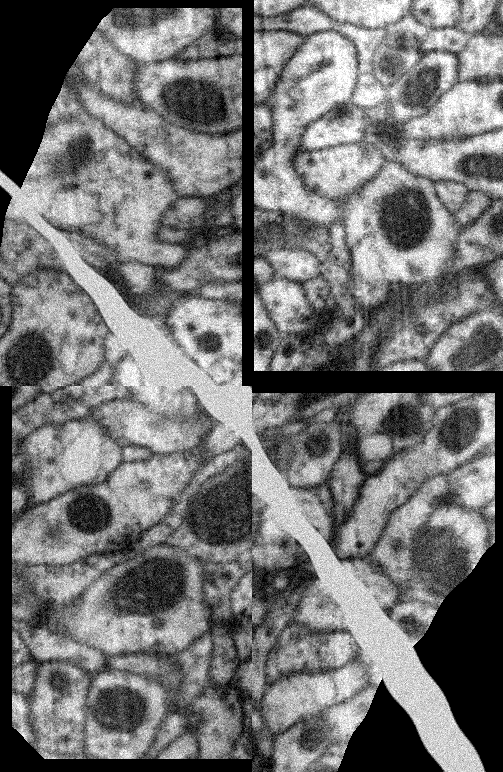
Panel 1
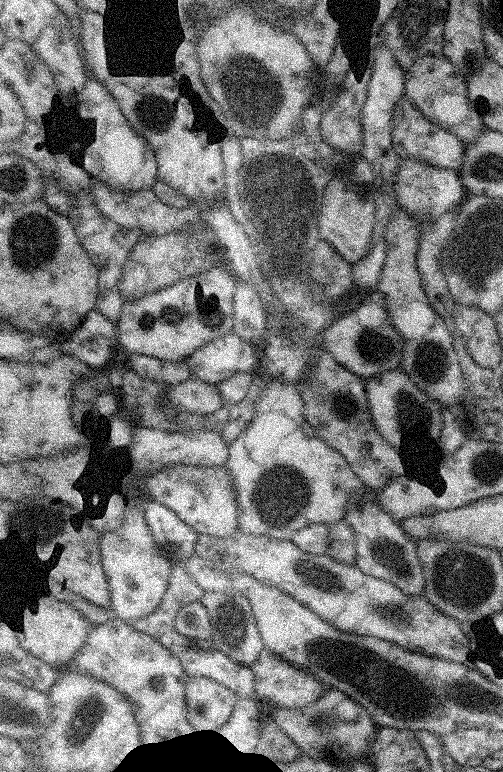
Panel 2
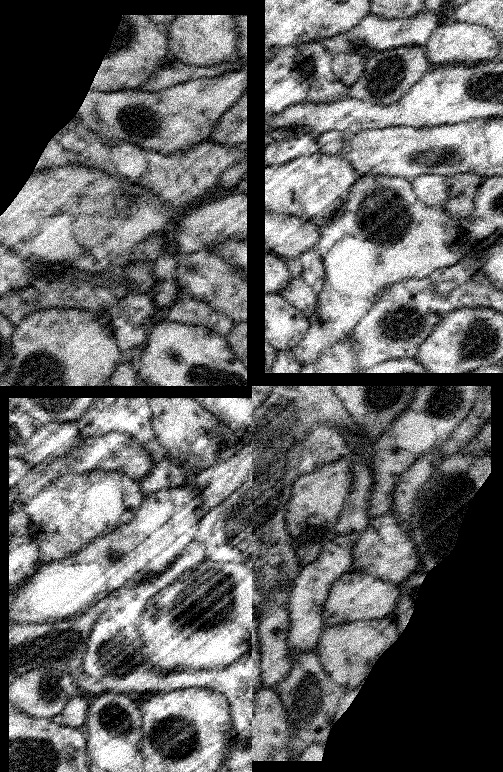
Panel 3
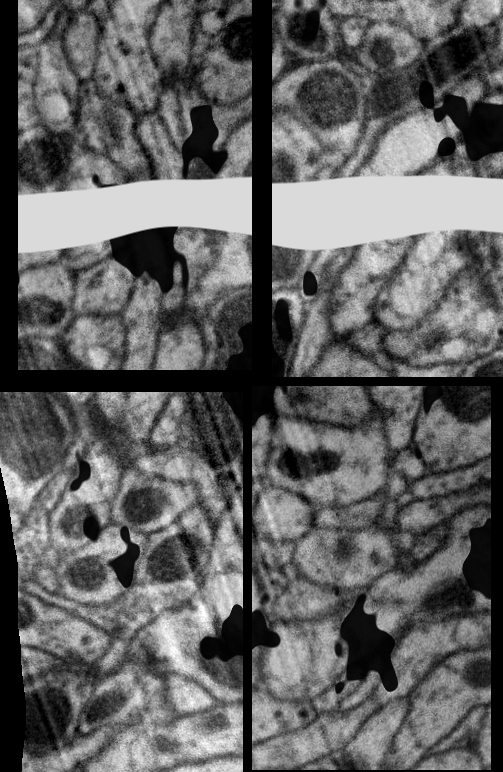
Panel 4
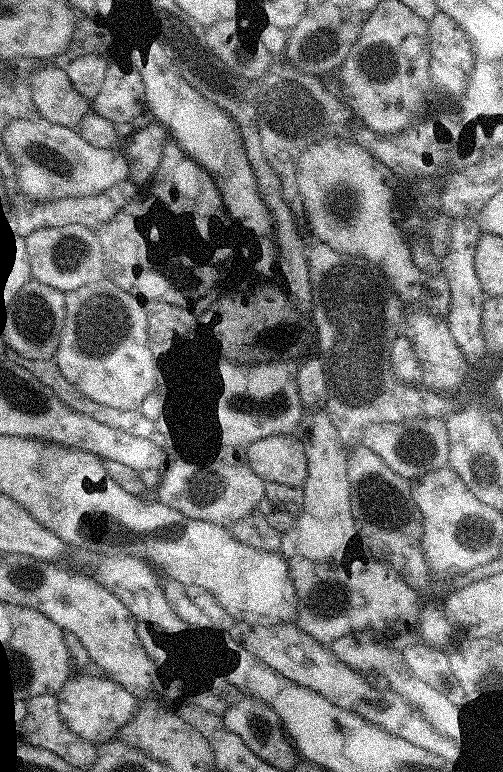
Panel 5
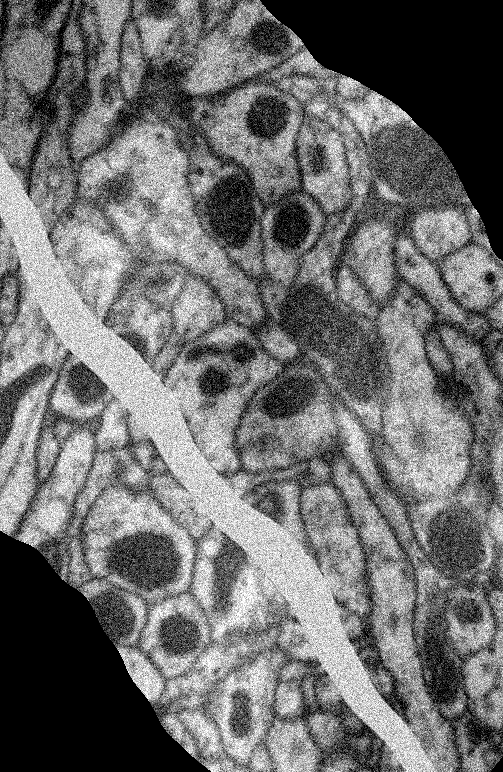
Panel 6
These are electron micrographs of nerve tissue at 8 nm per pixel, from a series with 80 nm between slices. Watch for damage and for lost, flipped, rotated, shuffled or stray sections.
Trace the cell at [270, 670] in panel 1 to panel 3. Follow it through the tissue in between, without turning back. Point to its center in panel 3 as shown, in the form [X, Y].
[354, 594]

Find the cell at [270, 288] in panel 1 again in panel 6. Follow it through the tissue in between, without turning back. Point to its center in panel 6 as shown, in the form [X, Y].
[194, 312]

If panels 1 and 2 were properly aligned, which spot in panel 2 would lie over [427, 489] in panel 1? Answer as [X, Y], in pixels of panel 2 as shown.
[432, 300]

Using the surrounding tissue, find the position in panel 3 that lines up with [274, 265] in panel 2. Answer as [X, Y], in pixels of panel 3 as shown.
[264, 429]

